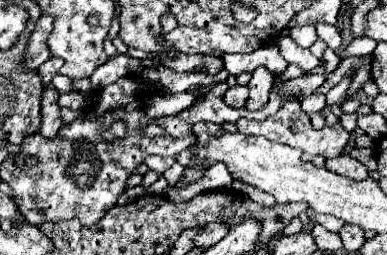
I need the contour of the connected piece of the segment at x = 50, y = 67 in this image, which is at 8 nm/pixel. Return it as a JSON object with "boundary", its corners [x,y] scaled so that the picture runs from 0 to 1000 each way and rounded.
{"boundary":[[[129,224],[119,247],[109,247],[109,255],[98,263],[98,286],[103,286],[103,302],[109,302],[109,333],[129,333],[134,294],[145,294],[160,255],[165,255],[165,247],[155,239],[155,224]]]}

